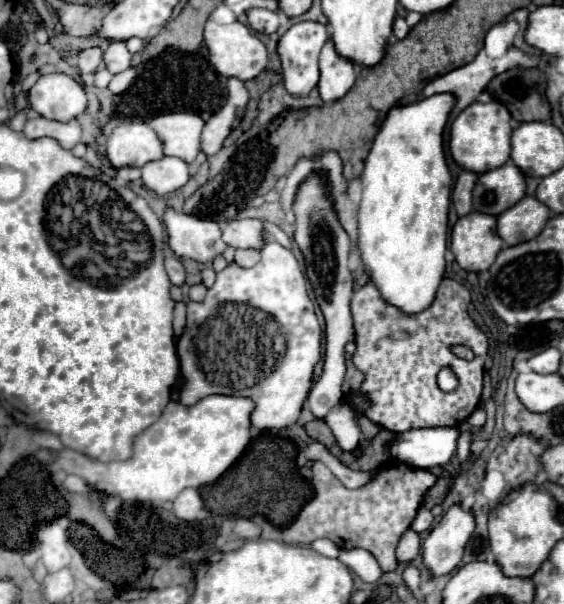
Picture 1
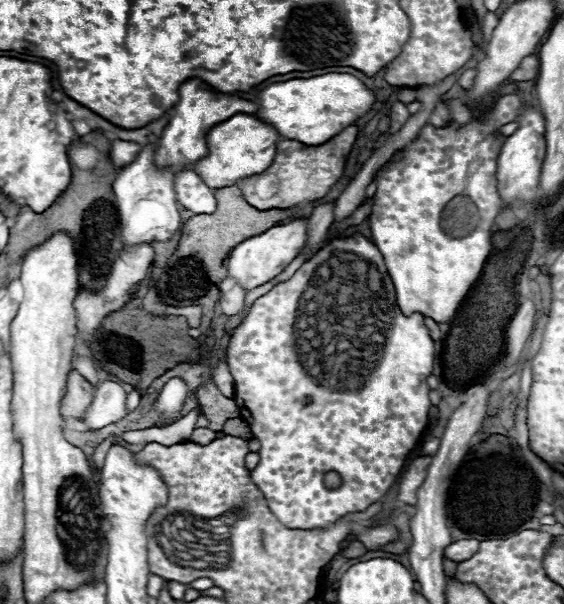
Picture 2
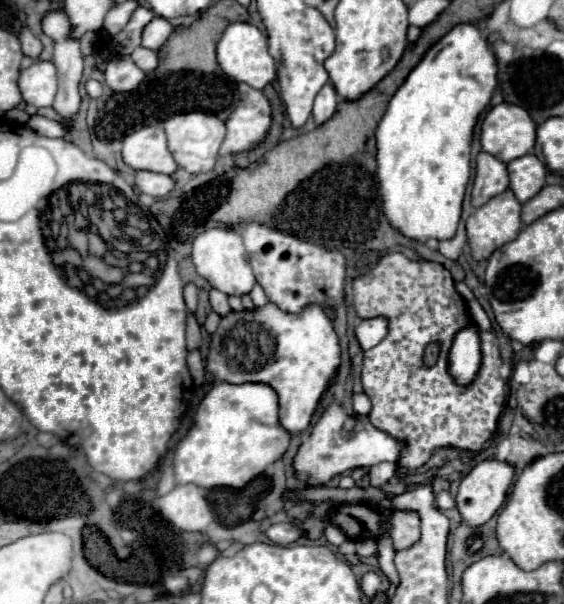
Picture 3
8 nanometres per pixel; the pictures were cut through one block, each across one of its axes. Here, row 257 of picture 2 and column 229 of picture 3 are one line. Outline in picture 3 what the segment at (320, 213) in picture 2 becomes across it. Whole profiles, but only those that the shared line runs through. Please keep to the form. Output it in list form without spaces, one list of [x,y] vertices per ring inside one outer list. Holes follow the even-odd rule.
[[[210,290],[210,304],[212,304],[212,310],[218,314],[218,316],[226,316],[230,312],[230,304],[228,304],[228,296],[218,292],[218,290]]]

